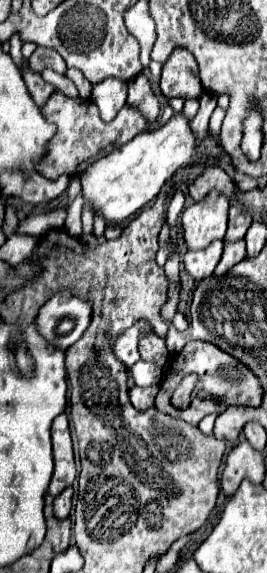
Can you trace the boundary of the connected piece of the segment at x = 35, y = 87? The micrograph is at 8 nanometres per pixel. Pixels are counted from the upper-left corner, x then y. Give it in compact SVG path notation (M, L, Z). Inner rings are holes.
M24 60L24 64L22 64L20 70L22 70L22 74L24 74L24 80L26 80L28 92L32 94L32 98L36 98L36 104L38 104L38 106L44 106L44 104L48 102L48 98L52 96L54 88L52 88L50 84L46 84L36 72L30 70L28 60Z

